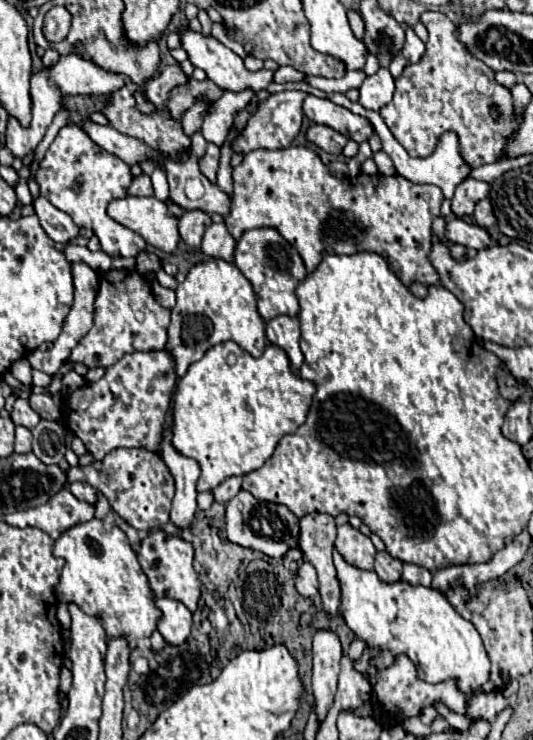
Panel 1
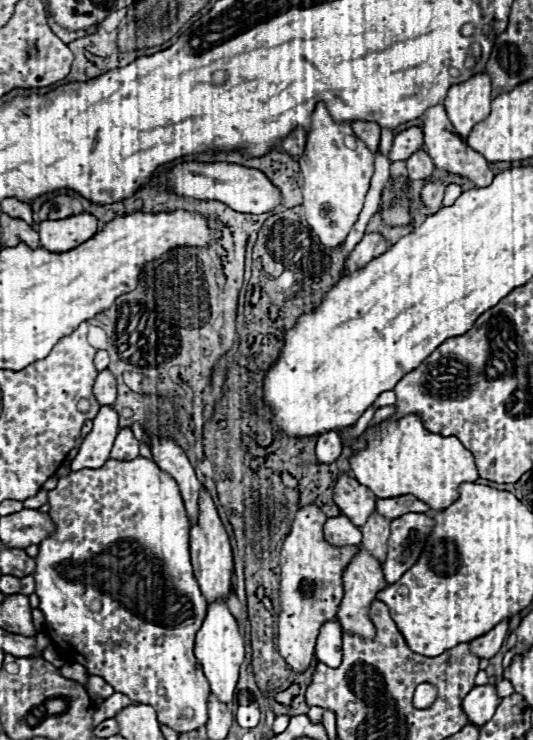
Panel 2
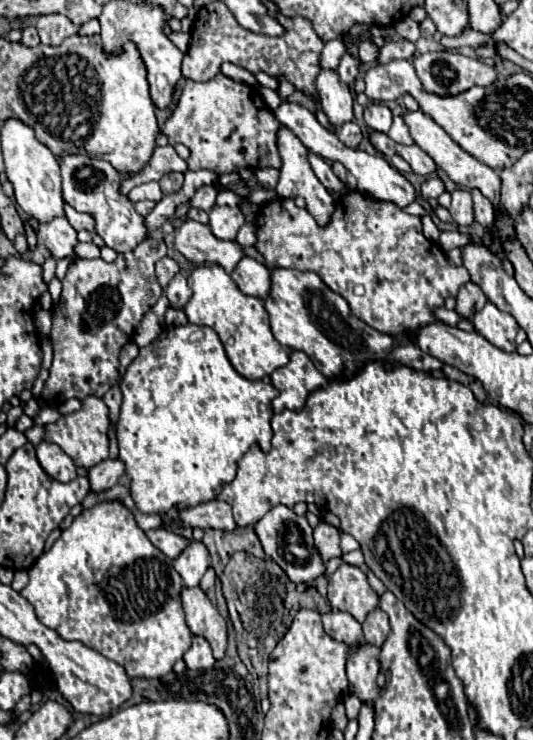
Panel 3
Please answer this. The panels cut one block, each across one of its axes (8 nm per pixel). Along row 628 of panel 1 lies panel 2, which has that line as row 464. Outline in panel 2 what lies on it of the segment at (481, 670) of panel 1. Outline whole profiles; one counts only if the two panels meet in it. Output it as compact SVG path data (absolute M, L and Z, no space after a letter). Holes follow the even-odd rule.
M410 414L398 422L382 422L368 432L368 446L350 456L354 478L374 492L376 498L394 498L412 494L432 510L446 510L458 500L458 488L464 482L478 480L476 460L456 436L428 432L420 418Z

